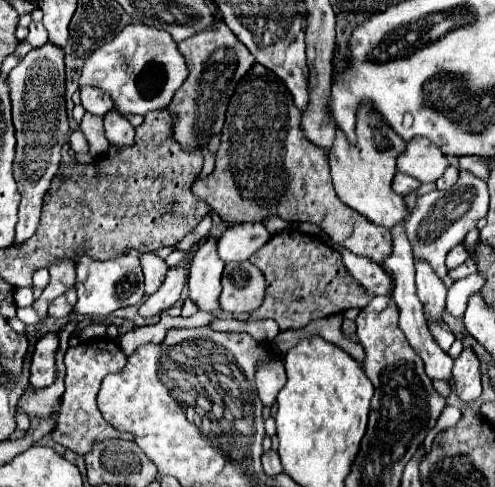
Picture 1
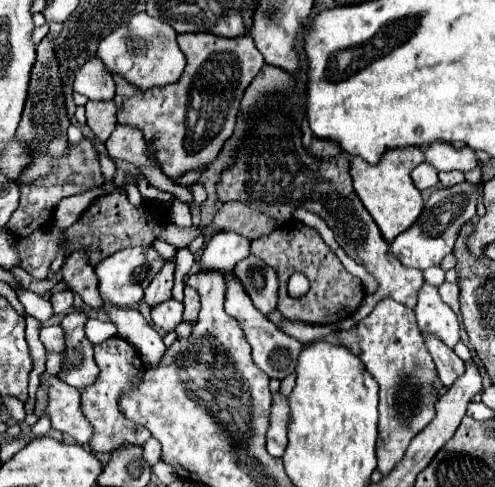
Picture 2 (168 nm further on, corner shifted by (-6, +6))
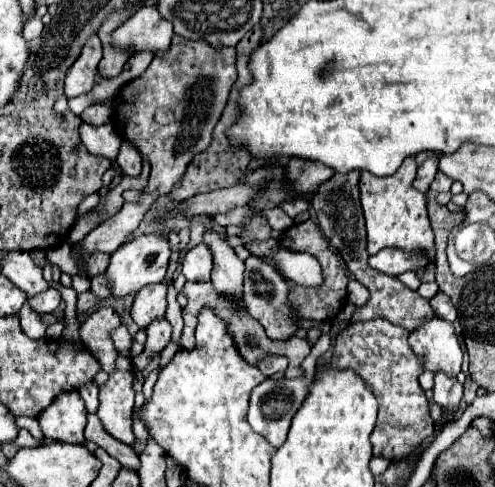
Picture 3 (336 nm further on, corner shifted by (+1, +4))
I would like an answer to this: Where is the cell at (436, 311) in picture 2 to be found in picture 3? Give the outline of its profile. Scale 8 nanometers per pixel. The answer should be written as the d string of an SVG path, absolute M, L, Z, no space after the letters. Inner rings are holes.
M441 318L427 320L409 336L411 350L423 358L423 368L437 374L439 370L455 378L461 372L463 350L449 322Z

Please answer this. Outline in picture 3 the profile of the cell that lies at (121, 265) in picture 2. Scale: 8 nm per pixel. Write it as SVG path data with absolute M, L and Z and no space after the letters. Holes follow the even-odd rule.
M143 234L133 238L131 242L125 242L119 250L111 254L111 262L107 268L107 280L113 290L113 296L127 296L131 292L139 292L147 284L161 282L169 266L169 256L171 244L169 238L163 234Z

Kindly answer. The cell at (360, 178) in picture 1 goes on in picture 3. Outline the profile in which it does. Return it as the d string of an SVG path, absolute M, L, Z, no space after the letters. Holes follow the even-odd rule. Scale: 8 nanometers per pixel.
M405 158L401 168L393 176L373 176L361 172L361 206L365 212L367 224L367 252L377 254L379 250L393 246L405 252L423 250L429 256L429 262L435 262L435 236L427 218L427 198L425 194L413 188L417 164L415 158Z

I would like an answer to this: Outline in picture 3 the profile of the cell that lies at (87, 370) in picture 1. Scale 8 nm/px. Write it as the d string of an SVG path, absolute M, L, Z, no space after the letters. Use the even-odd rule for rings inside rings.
M119 356L115 372L111 372L107 384L99 388L101 406L97 410L97 416L101 418L105 430L113 438L129 446L135 444L135 434L131 428L135 392L131 382L133 382L133 366L127 358Z

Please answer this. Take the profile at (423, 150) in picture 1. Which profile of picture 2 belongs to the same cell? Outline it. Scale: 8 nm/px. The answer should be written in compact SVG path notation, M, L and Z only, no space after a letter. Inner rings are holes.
M442 140L424 146L422 152L424 152L426 162L432 164L438 172L448 172L448 170L468 172L474 166L478 166L478 160L474 156L474 150L470 150L470 148L456 150L452 144L442 142Z

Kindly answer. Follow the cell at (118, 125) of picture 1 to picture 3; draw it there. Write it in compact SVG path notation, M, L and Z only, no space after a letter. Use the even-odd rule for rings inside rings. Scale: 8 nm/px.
M123 142L119 156L117 156L117 164L119 164L123 174L139 176L141 174L141 154L139 154L139 150L135 146L131 146L129 142Z

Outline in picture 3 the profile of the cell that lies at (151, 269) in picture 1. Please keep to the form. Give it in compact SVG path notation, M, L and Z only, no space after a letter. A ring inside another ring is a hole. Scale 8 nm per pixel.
M163 284L143 286L133 302L131 318L139 328L147 328L153 320L165 316L167 310L167 288Z

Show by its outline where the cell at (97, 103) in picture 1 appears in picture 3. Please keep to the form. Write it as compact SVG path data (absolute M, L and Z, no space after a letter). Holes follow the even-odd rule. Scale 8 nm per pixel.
M93 34L85 42L81 56L69 68L69 74L65 78L65 96L67 98L87 94L95 86L95 70L101 60L101 50L103 50L101 40L97 34Z

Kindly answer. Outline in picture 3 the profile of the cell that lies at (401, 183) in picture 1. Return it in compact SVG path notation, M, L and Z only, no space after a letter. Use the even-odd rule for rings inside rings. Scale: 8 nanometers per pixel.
M431 156L427 158L419 170L417 170L417 178L413 182L413 186L419 190L419 192L427 192L429 190L429 184L433 182L435 174L437 174L437 162L439 162L439 156Z

